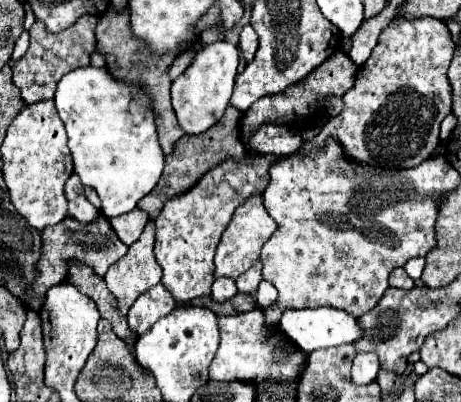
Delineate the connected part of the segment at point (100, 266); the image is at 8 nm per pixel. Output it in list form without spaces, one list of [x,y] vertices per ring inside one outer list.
[[[100,215],[94,223],[80,223],[72,217],[66,217],[64,221],[46,227],[42,231],[42,257],[38,263],[38,277],[34,281],[34,291],[46,293],[50,287],[58,285],[62,275],[66,277],[66,263],[70,259],[94,267],[94,271],[102,277],[108,271],[108,267],[126,253],[126,249],[128,247],[116,237],[104,215]]]

